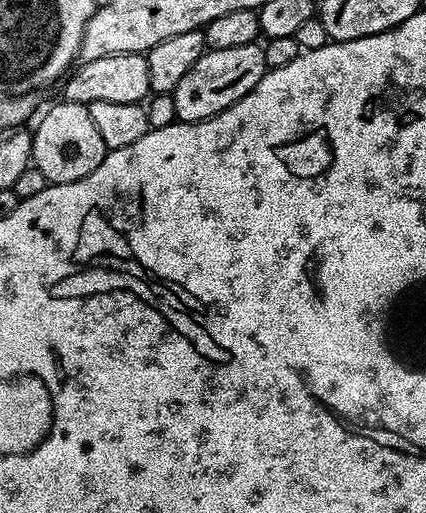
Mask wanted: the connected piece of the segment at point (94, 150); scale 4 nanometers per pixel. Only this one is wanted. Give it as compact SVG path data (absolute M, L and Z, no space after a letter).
M68 100L58 103L40 118L31 138L33 167L45 174L48 184L77 182L77 178L93 174L109 151L105 142L101 142L101 133L93 123L93 118L89 118L87 105L74 104Z

